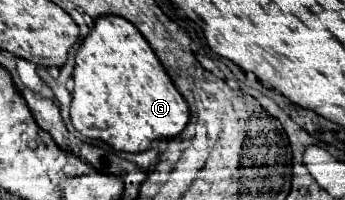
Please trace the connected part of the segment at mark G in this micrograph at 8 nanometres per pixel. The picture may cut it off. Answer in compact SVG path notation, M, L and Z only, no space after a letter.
M102 16L96 20L92 32L78 48L72 80L74 80L74 92L72 92L70 118L74 128L82 136L102 140L118 152L150 150L150 144L154 140L168 140L178 136L190 120L186 100L174 88L172 80L168 78L166 70L162 68L150 44L144 40L144 36L138 32L134 24L130 24L120 16Z

